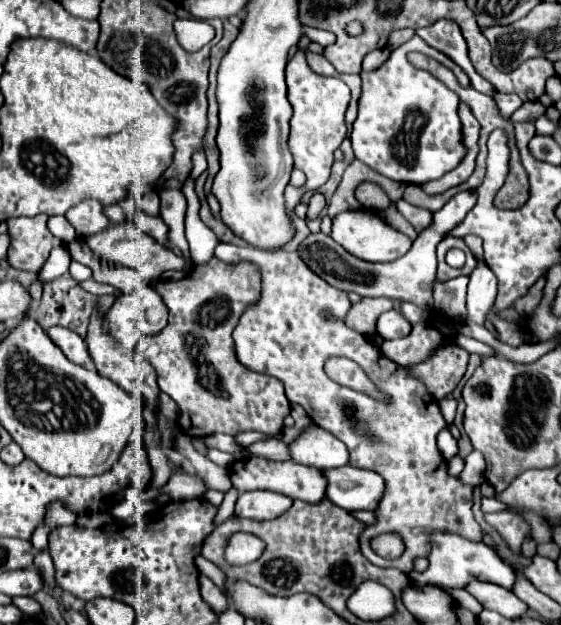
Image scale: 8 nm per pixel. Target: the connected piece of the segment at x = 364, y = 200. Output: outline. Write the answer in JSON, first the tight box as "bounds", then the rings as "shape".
{"bounds":[356,182,390,210],"shape":[[[364,182],[356,188],[356,194],[358,194],[358,202],[362,204],[362,208],[366,210],[386,210],[390,206],[390,198],[388,194],[372,184],[372,182]]]}

